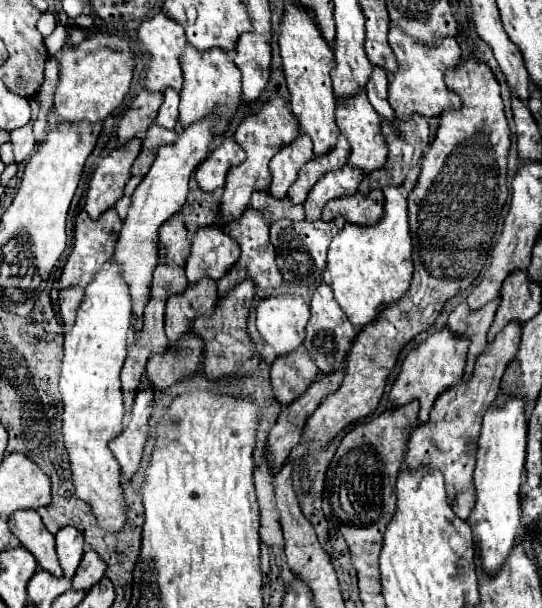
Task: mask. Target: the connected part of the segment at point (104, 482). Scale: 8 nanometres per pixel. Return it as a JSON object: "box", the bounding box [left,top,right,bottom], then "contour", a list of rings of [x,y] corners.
{"box":[59,261,133,531],"contour":[[[107,261],[101,271],[97,271],[95,279],[85,287],[85,297],[77,309],[77,319],[73,327],[65,333],[65,357],[61,365],[61,381],[59,391],[63,397],[63,439],[65,449],[69,453],[71,461],[71,473],[73,473],[73,485],[75,495],[83,501],[87,501],[93,509],[93,513],[99,519],[99,525],[111,531],[121,529],[125,523],[125,501],[121,495],[121,469],[117,465],[115,455],[109,449],[109,441],[117,437],[117,433],[123,429],[123,393],[121,393],[121,365],[125,361],[125,353],[129,347],[129,335],[131,335],[131,323],[133,323],[133,303],[129,295],[129,285],[123,281],[121,275],[121,263]]]}

